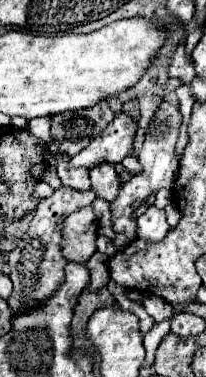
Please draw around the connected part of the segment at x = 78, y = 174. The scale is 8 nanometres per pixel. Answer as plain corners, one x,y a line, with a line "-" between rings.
55,140
49,144
49,150
53,154
59,156
59,162
57,162
57,174
61,178
61,184
69,184
73,190
89,190
91,188
91,182
89,182
89,172
83,170
83,168
67,168
67,160
69,156
61,154

